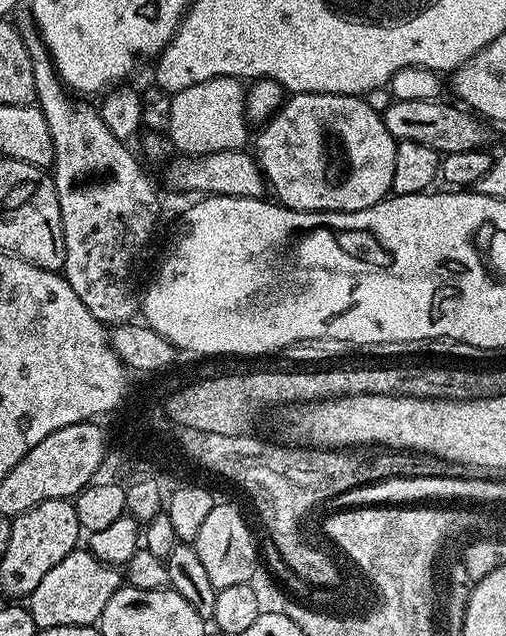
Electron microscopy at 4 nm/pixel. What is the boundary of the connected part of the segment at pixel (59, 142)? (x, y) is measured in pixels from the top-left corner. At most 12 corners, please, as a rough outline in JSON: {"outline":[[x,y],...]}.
{"outline":[[19,30],[53,138],[64,277],[108,326],[161,203],[92,102]]}

